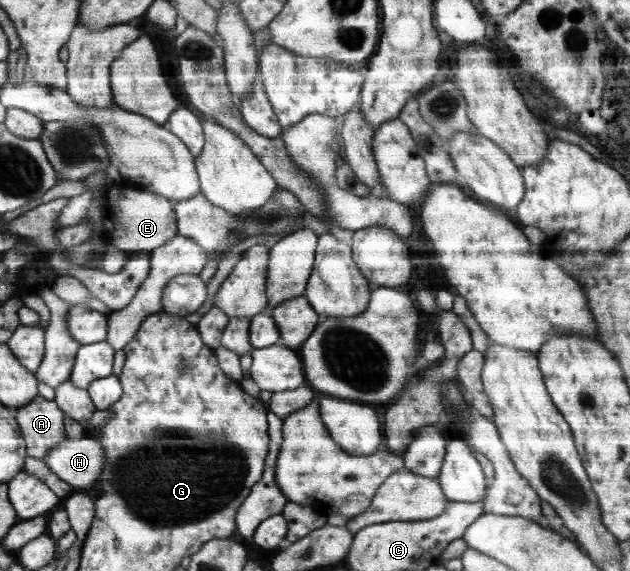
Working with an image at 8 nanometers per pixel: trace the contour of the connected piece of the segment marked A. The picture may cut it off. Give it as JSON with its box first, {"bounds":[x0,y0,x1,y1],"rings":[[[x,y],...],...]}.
{"bounds":[17,395,65,461],"rings":[[[38,395],[33,401],[18,407],[17,424],[26,443],[26,457],[44,461],[55,446],[65,441],[63,412],[53,400]]]}

